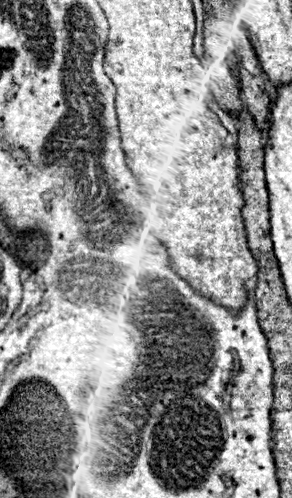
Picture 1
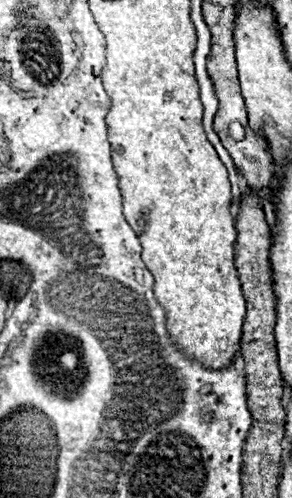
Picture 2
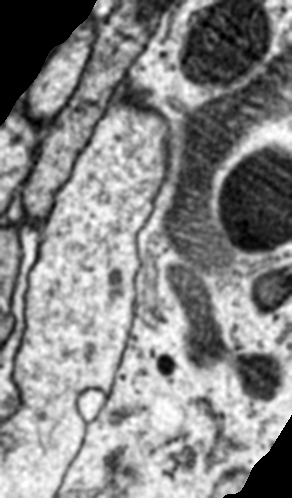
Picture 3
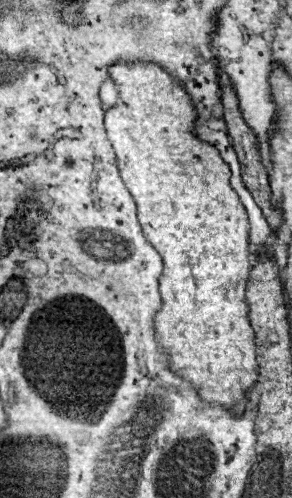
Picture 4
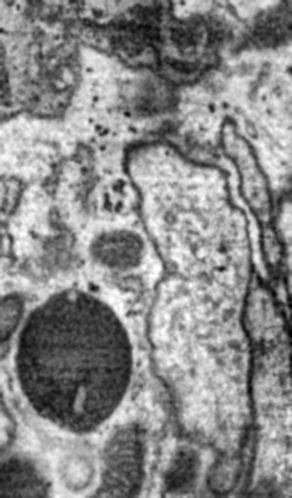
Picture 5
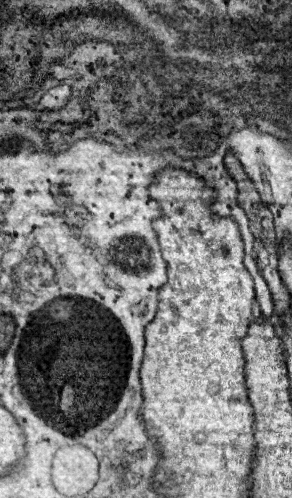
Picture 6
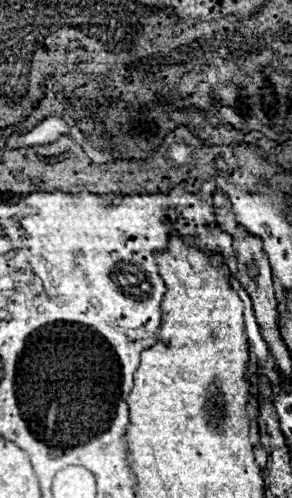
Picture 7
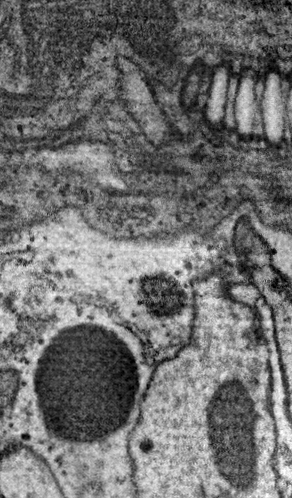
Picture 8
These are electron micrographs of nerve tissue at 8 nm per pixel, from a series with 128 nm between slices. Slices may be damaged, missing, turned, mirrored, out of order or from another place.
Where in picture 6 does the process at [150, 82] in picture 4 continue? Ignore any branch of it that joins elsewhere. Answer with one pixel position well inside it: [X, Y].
[193, 376]

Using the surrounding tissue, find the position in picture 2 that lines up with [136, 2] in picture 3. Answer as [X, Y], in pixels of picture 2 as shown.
[268, 480]

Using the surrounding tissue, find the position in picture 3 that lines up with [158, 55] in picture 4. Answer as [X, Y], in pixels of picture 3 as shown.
[33, 407]

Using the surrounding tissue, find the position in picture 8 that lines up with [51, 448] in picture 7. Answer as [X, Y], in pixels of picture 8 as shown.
[69, 446]

